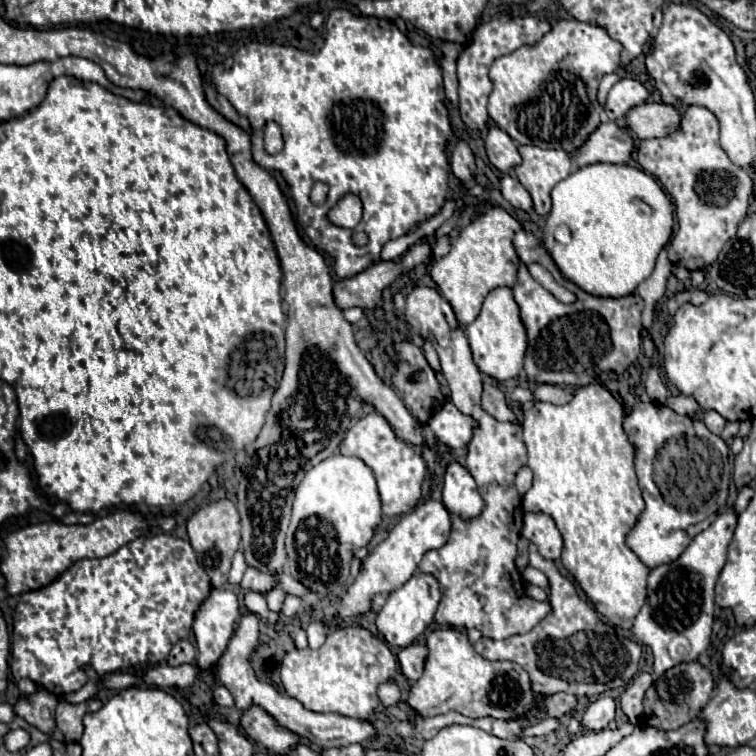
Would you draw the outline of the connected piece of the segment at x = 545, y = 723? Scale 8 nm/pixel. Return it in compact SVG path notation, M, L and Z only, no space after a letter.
M561 718L543 720L540 723L526 728L520 733L519 738L521 739L521 736L549 736L549 734L553 734L557 730L560 722Z

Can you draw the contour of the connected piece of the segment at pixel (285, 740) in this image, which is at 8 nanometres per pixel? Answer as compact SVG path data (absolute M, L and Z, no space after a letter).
M259 706L243 712L241 728L251 740L263 744L273 754L291 754L301 740L295 732L277 726L275 718Z

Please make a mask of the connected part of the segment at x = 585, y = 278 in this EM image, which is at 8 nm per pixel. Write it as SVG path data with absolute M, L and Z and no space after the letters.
M589 164L561 180L551 198L553 208L545 222L543 244L567 280L593 296L619 298L631 294L651 276L655 260L673 232L673 204L653 176L627 164Z

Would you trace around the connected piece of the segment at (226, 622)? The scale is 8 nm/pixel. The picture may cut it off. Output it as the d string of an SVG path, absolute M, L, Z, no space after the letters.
M213 590L203 602L203 608L199 608L193 624L193 634L197 640L197 664L201 670L217 664L229 644L229 638L233 636L237 618L239 600L231 590Z

